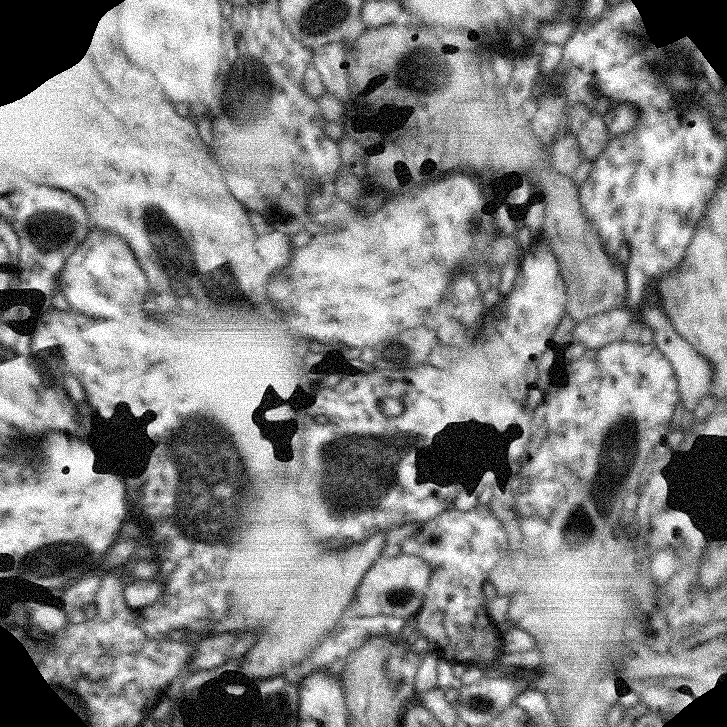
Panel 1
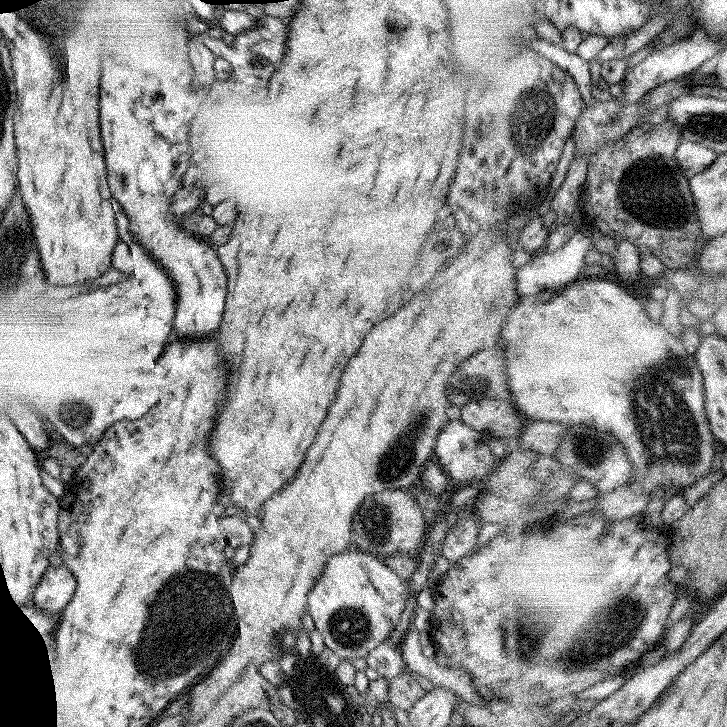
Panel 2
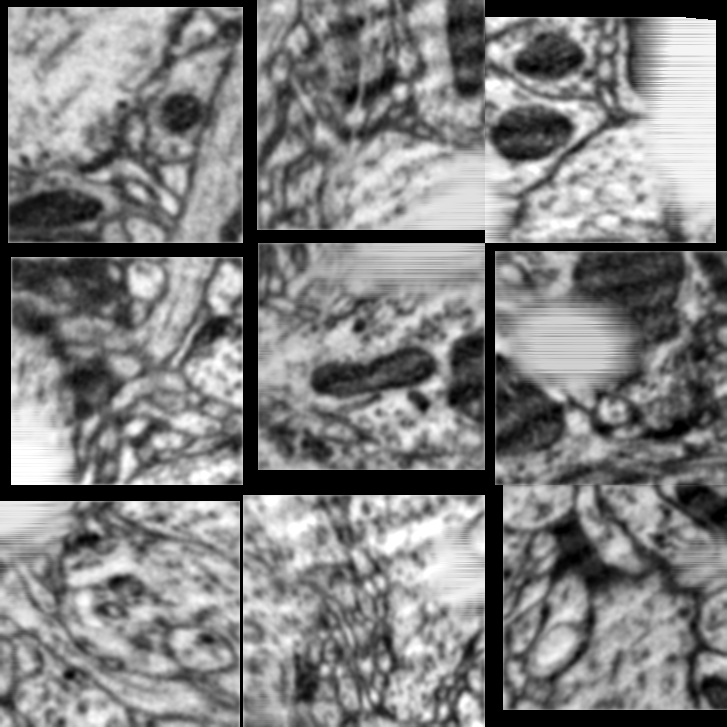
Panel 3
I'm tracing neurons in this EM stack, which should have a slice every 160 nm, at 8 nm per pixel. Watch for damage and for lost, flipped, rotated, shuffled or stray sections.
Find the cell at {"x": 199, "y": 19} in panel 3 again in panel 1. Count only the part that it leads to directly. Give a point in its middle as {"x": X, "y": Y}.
{"x": 380, "y": 12}

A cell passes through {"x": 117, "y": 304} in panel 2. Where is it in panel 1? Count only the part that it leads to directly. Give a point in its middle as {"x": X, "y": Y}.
{"x": 48, "y": 525}

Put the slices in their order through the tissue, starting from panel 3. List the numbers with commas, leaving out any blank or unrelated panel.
3, 1, 2

